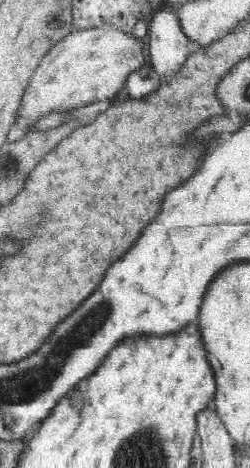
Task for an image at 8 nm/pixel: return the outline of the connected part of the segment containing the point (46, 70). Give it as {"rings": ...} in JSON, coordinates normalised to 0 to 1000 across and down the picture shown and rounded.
{"rings":[[[444,49],[296,66],[168,124],[92,201],[68,250],[88,248],[112,271],[212,239],[280,239],[428,209],[448,214],[500,184],[516,158],[580,137],[572,81],[548,81],[528,66],[496,68]]]}

